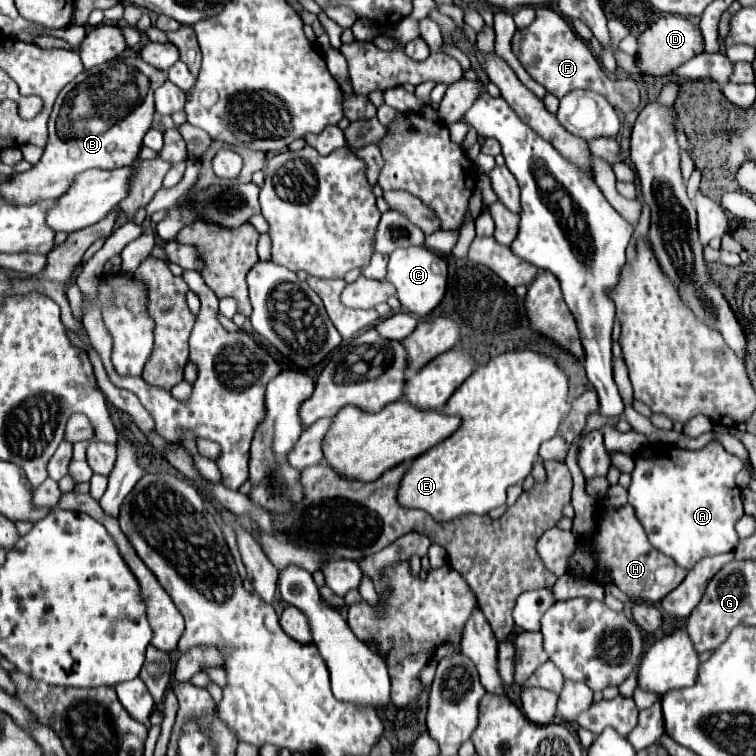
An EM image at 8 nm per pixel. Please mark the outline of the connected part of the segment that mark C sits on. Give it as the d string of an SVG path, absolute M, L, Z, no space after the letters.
M424 246L396 248L390 254L386 278L390 284L394 284L396 296L400 300L402 308L406 308L406 312L410 312L410 314L426 316L430 310L436 308L436 304L442 300L444 290L446 290L446 276L448 276L446 262Z

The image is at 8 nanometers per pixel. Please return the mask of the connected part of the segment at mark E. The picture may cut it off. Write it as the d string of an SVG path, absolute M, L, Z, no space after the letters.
M514 350L492 358L452 394L446 412L456 412L462 424L450 438L412 462L404 474L400 502L426 510L436 520L452 520L470 512L488 514L506 502L508 486L526 480L540 444L558 434L568 410L568 374L552 356Z

